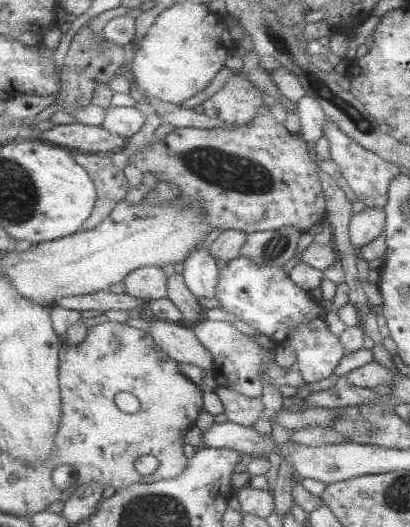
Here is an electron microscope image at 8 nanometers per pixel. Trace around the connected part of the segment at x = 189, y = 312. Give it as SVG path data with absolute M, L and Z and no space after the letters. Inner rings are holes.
M183 273L169 278L169 297L184 311L184 326L196 325L207 320L207 309L194 291L188 287L186 276Z

